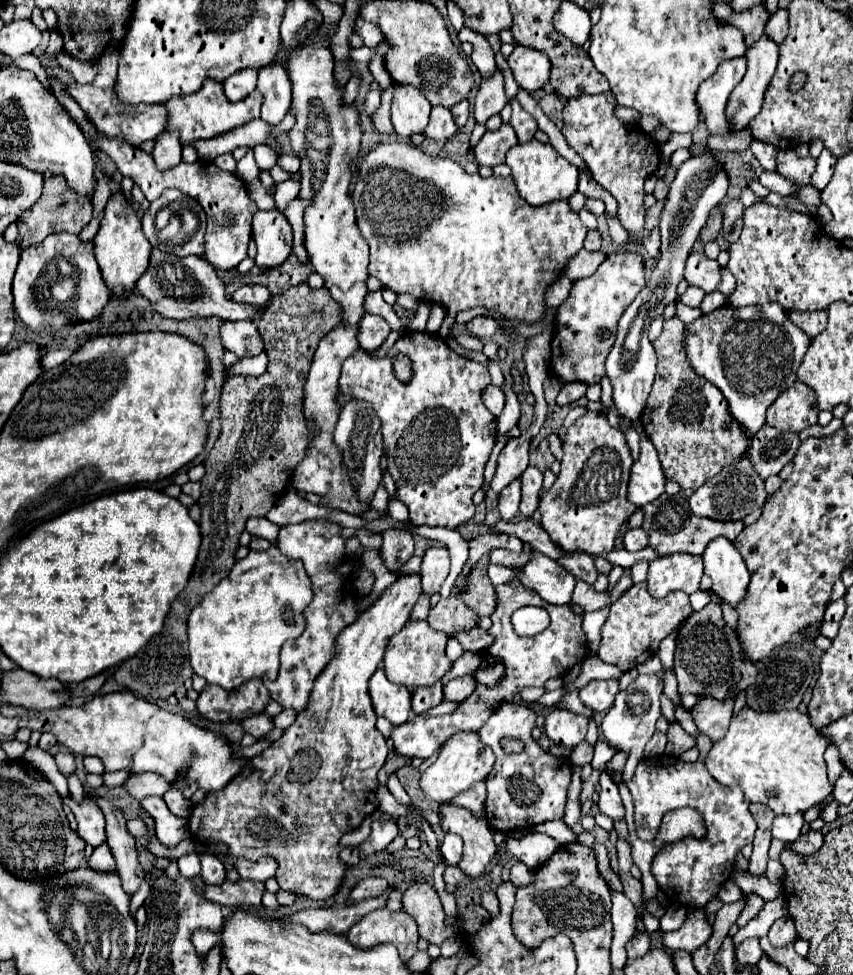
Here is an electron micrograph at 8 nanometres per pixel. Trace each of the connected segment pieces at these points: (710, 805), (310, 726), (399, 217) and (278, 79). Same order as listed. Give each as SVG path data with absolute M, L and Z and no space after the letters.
M665 754L643 758L627 786L635 804L635 834L645 842L653 842L657 838L661 818L669 810L689 806L703 816L707 828L705 838L687 836L675 844L665 844L655 854L651 866L651 874L671 902L685 908L703 908L717 896L721 884L731 876L735 854L755 836L757 822L751 816L749 800L739 786L717 784L717 780L705 772L701 762L687 764L675 756Z
M419 574L399 576L391 586L387 586L381 598L361 616L357 616L353 624L345 626L335 638L335 656L325 666L325 672L317 676L307 708L269 750L249 760L249 764L257 768L257 776L239 776L233 784L229 784L229 788L225 788L225 792L207 796L191 810L191 838L201 844L225 844L229 850L223 862L227 870L235 870L237 858L259 860L261 856L273 856L279 860L277 882L281 890L297 892L313 900L325 900L337 892L345 874L345 864L339 860L339 838L349 826L359 826L373 810L377 810L377 772L385 764L389 752L383 734L375 728L377 714L367 692L367 682L383 660L389 636L405 626L419 596Z
M407 142L377 144L367 154L367 158L363 160L363 164L357 172L357 182L355 182L355 188L353 188L351 196L353 196L353 204L355 204L355 212L357 212L357 226L359 226L361 236L367 240L369 250L371 250L371 254L369 254L369 260L371 260L369 262L369 276L379 278L383 282L383 288L389 288L397 294L407 292L407 294L411 294L411 296L415 296L415 298L419 298L427 304L441 304L447 310L447 318L445 318L445 324L439 330L439 336L449 336L449 328L451 328L453 318L455 318L457 312L471 310L471 308L477 308L477 306L501 312L505 322L521 320L521 310L517 310L517 314L511 314L511 310L509 310L509 316L503 314L503 310L499 310L499 306L501 308L523 308L523 304L527 304L527 300L523 302L523 294L527 294L527 292L521 290L521 288L533 288L533 304L545 304L545 290L553 282L559 280L559 276L563 274L569 260L583 248L583 240L585 240L585 234L587 234L585 224L581 222L579 214L569 206L567 200L557 200L557 202L543 204L543 206L531 206L529 202L525 202L519 196L517 186L515 186L511 176L481 178L479 174L467 174L463 170L463 166L459 166L457 162L453 162L449 158L433 158L433 156L425 154L423 150L407 144Z
M281 64L259 68L257 90L263 94L261 118L269 124L279 124L291 104L291 84L285 68Z

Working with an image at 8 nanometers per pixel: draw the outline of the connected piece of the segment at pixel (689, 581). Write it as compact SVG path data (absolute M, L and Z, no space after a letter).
M677 552L649 562L647 584L651 596L655 598L663 598L673 590L683 590L687 594L693 594L699 590L701 576L703 576L701 556Z

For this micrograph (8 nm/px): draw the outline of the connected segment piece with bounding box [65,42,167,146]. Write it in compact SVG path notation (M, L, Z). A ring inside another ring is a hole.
M111 42L99 58L99 74L95 76L95 80L91 84L77 84L77 82L69 84L69 86L65 86L65 92L83 108L83 112L87 112L89 120L101 134L105 134L109 138L121 136L127 144L139 146L147 140L157 138L163 132L167 112L165 112L163 104L127 106L115 96L113 86L115 86L115 76L117 76L117 60L119 60L119 48Z

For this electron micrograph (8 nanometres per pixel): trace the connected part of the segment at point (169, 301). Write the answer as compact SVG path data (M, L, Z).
M153 248L151 262L147 272L139 278L137 288L143 296L147 296L153 304L153 308L165 316L175 320L195 318L195 316L219 316L223 320L259 320L267 308L257 308L253 304L235 304L235 300L229 300L225 294L225 286L217 272L205 274L205 264L209 264L203 256L187 256L177 258L173 254L165 254L159 248Z

